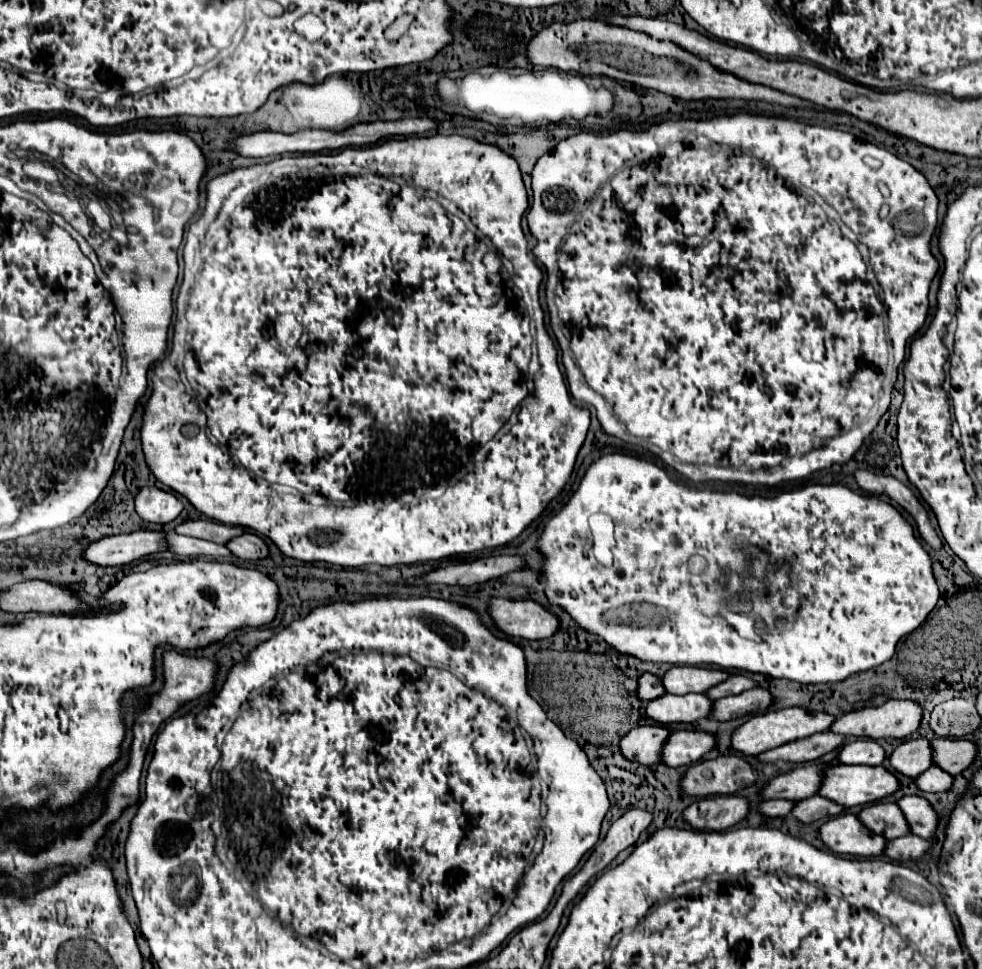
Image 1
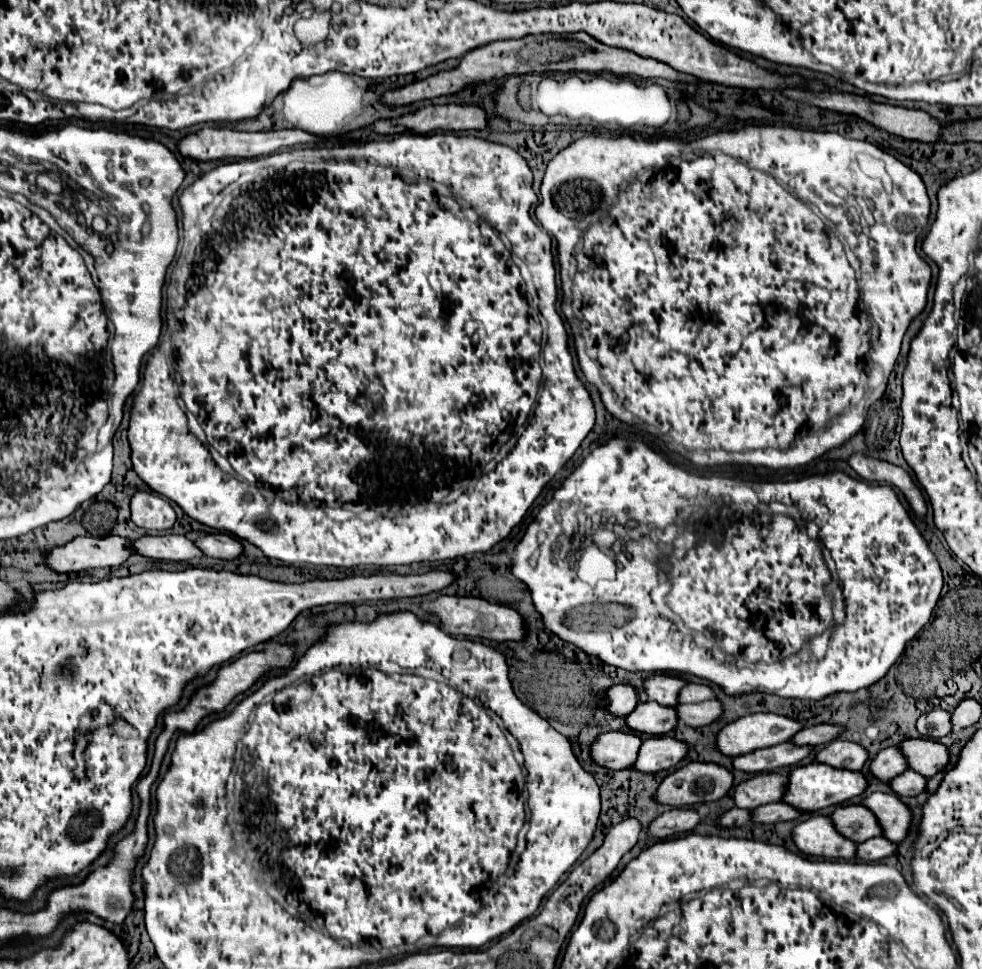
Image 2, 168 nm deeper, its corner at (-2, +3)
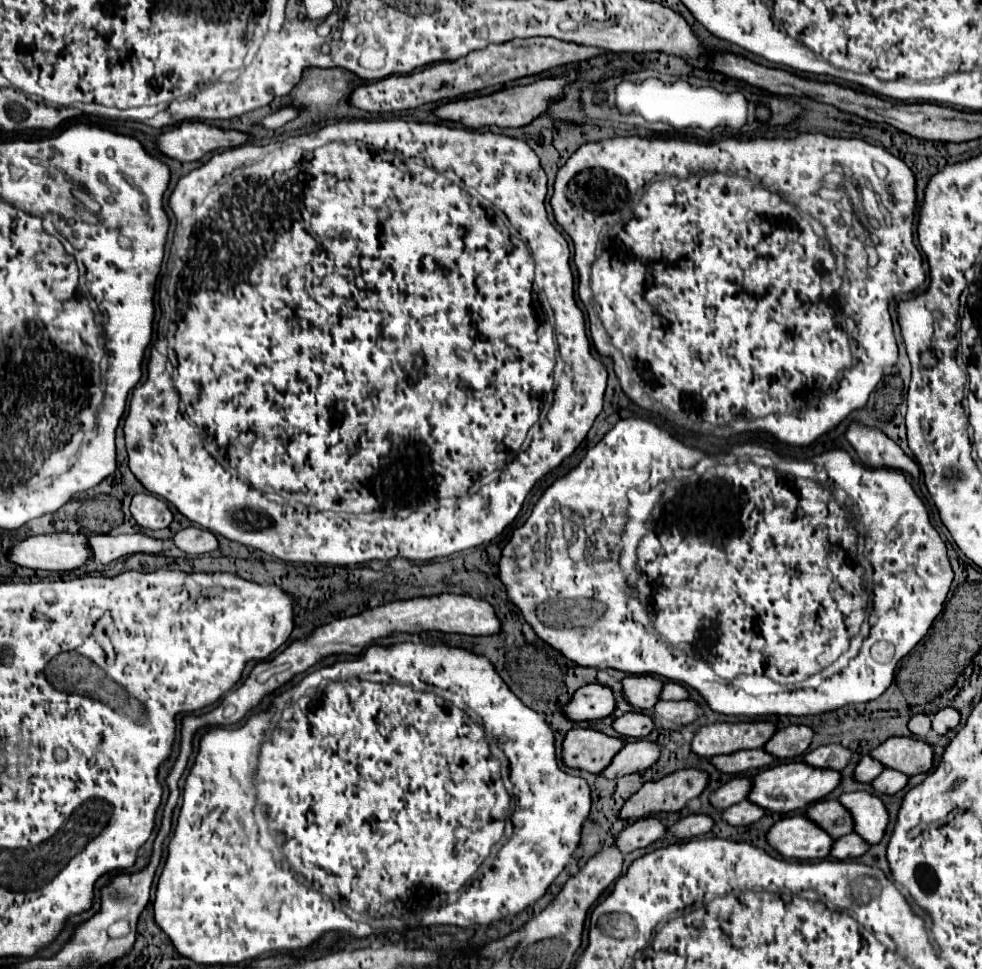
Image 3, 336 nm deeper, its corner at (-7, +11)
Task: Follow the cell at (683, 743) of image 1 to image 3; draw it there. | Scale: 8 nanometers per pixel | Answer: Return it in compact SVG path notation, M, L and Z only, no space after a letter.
M645 738L631 740L613 758L613 762L603 770L603 776L617 778L617 776L633 774L633 772L643 772L651 768L653 764L657 764L657 760L661 758L661 750L663 748L657 742L651 742Z

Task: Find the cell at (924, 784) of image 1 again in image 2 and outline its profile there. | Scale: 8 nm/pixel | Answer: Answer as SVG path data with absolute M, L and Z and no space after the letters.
M906 770L894 776L888 784L896 796L918 796L926 786L926 778L914 770Z

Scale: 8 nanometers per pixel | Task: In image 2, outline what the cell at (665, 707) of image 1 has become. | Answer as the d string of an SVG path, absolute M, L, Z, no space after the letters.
M642 702L634 708L632 714L626 716L626 726L638 734L662 736L670 732L678 722L674 708L664 708L654 702Z

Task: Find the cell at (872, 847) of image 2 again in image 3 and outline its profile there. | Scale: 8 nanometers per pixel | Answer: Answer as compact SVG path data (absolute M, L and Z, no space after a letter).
M847 834L835 840L835 848L831 848L831 856L837 860L853 860L863 856L871 848L869 842L865 842L859 834Z

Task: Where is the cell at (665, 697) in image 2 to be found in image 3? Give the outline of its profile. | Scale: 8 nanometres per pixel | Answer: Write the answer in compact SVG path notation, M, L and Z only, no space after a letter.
M627 676L623 678L625 698L643 712L651 712L653 706L659 702L659 694L663 690L663 682L655 676Z

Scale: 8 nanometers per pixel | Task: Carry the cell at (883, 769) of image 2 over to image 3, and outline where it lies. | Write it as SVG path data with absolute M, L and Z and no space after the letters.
M863 756L855 768L855 778L861 782L873 782L883 770L885 770L885 766L879 760L875 760L871 756Z

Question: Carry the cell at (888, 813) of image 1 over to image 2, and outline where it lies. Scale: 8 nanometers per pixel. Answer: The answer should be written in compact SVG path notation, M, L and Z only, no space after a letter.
M860 804L836 808L830 814L830 820L834 822L834 828L838 828L838 832L842 832L842 836L846 836L848 840L854 840L854 842L866 842L868 838L882 836L876 816Z

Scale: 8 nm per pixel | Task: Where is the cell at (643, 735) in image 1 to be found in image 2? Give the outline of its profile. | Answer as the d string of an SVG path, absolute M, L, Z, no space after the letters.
M606 732L600 734L590 746L590 758L608 770L624 770L638 758L638 748L642 740L628 732Z

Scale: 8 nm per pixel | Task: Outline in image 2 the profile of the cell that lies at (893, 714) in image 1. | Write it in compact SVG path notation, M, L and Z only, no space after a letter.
M818 724L818 726L810 726L810 728L802 728L800 732L794 734L794 738L790 740L796 746L822 746L832 742L838 734L842 732L840 726L834 724Z

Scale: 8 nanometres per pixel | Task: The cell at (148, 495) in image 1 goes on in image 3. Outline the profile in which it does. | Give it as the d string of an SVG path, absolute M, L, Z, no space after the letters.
M149 492L133 496L131 514L141 528L149 528L149 530L167 528L173 522L173 512L169 510L167 502L163 502L161 498Z

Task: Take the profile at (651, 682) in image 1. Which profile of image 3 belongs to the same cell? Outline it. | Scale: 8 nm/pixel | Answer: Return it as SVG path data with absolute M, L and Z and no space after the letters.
M587 684L575 692L573 700L565 706L565 714L573 722L597 720L597 718L605 718L613 714L615 706L617 706L615 694L609 686Z

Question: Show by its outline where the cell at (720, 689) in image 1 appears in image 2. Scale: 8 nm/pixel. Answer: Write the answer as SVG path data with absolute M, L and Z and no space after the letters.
M686 684L682 692L678 692L678 702L688 704L688 702L704 702L712 700L714 692L706 684Z

